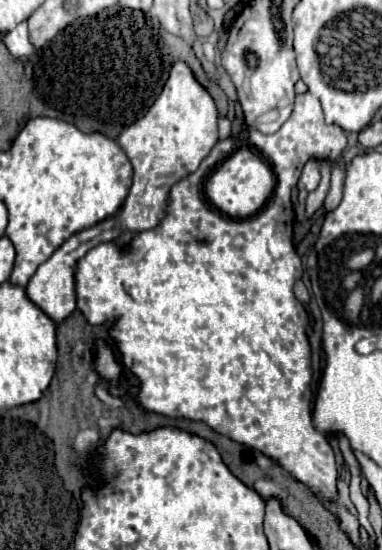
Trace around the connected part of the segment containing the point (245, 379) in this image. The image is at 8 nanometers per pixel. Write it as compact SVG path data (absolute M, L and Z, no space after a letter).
M306 92L296 96L292 116L278 132L262 134L250 128L250 142L262 154L270 156L276 174L276 190L266 208L252 218L230 218L208 204L204 192L208 172L212 172L234 148L234 138L220 140L210 156L202 160L200 168L170 190L166 218L156 228L138 234L130 242L130 252L122 252L114 242L106 242L88 250L76 262L76 302L78 310L92 326L116 320L116 348L124 368L140 380L138 402L142 408L168 418L206 422L216 432L276 460L294 480L306 484L320 502L334 502L338 500L334 450L310 420L312 368L310 344L304 332L308 314L292 290L294 282L302 278L302 262L292 244L296 216L290 192L310 158L326 158L333 166L330 189L323 206L330 212L340 204L346 168L342 158L346 134L340 126L328 126L324 122L320 102Z

